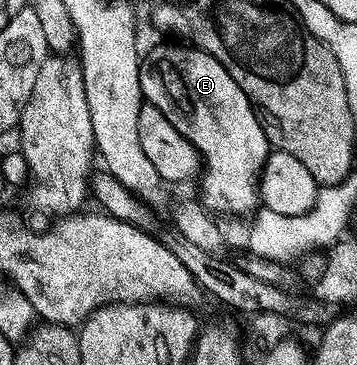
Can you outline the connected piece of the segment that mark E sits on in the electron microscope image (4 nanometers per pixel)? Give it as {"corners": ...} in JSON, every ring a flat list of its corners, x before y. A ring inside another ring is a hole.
{"corners":[[184,44,176,45,180,46,160,46,146,54,143,59,140,68,140,93,143,101,158,108,158,112,162,112,162,116,166,116,166,120,170,120,170,124,174,124,180,135,190,140,190,144,194,144,200,154,206,169,198,178,198,198,204,209,216,216,248,213,251,215,260,202,260,174,264,171,270,153,266,132,256,119,256,111,248,103,246,94,238,84,234,84,234,76,230,76,230,72,222,68,218,59,210,56,205,50,189,48]]}

